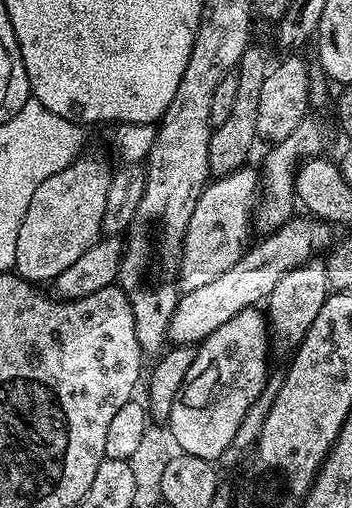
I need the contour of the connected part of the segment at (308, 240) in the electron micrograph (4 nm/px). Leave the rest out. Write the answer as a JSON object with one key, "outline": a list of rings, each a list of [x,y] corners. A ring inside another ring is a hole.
{"outline":[[[304,218],[288,219],[278,231],[268,232],[262,238],[265,239],[262,243],[254,242],[242,255],[241,260],[231,269],[227,269],[227,273],[215,277],[215,281],[203,285],[200,289],[184,292],[178,298],[175,313],[171,313],[168,342],[173,345],[201,344],[204,339],[211,337],[211,333],[215,333],[215,329],[219,329],[219,325],[227,325],[227,321],[231,321],[231,317],[235,317],[240,311],[264,304],[271,289],[279,285],[283,273],[291,273],[291,269],[308,263],[321,253],[317,251],[324,252],[334,242],[334,228],[321,219]]]}

